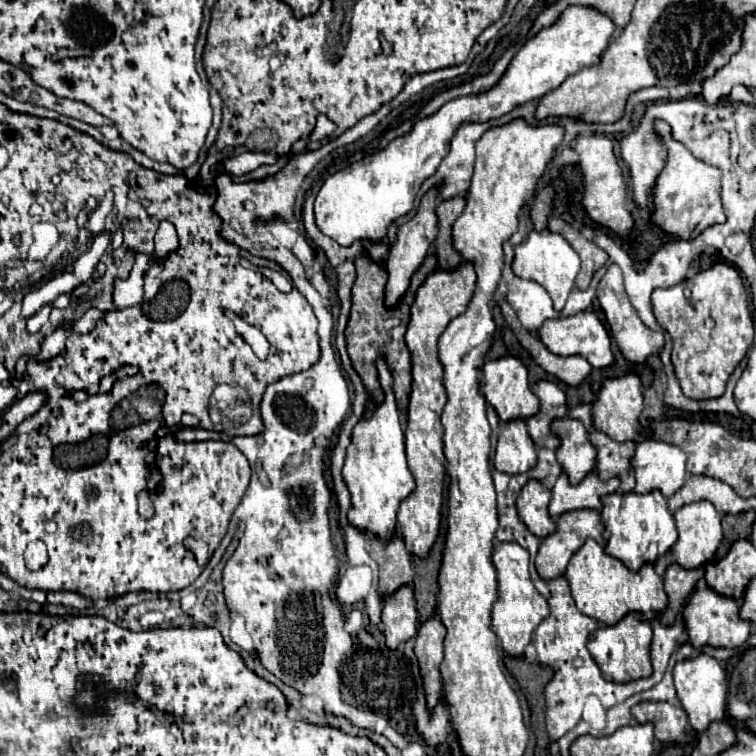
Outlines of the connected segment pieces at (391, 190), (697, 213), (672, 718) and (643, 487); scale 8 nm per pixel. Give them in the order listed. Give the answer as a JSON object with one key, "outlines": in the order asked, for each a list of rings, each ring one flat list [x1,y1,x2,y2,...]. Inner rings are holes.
{"outlines":[[[566,8,554,28,544,28,538,36,534,36,534,40,528,40,518,50,498,84,490,90,446,102,436,114,416,122,408,134,394,138,382,152,366,156,332,174,322,184,314,202,318,230,336,240,340,246,352,246,356,240,382,242,388,236,388,226,412,210,422,182,436,172,438,164,450,150,454,132,462,124,500,118,516,106,538,100,550,90,556,90,570,74,598,64,612,32,614,24,608,16,602,16,592,8]],[[662,120,654,122,654,132,664,140,668,148,668,158,662,172,652,186,652,204,654,210,650,214,650,222,662,228,668,234,674,234,682,240,694,240,708,226,722,224,726,220,722,204,720,204,720,176,722,172,698,158,682,144,670,136,670,126]],[[640,702,632,708,632,716,640,724,654,724,654,734,660,742,684,742,684,728,688,724,688,716,684,708,668,704,668,702]],[[644,440,636,446,632,468,636,472,636,494,660,490,670,498,686,480,686,454,674,444]]]}

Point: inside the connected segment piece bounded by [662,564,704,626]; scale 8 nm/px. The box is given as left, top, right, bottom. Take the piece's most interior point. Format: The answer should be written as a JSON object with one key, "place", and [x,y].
{"place":[680,582]}

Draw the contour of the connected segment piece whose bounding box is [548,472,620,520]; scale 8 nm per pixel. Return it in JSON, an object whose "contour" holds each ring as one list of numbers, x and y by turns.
{"contour":[[590,472,580,484,570,486,568,476,560,474,552,488,552,500,548,508,550,516,556,520,562,512,570,512,570,510,582,510,582,508,600,510,602,508,600,498,604,494,616,492,618,486,620,486,618,478,602,482,594,472]]}

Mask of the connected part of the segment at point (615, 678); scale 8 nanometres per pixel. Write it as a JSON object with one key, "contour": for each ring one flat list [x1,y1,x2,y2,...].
{"contour":[[630,612,614,626,604,626,596,630,588,642,588,650,596,660,604,680,610,682,634,682,640,678,648,678,652,674,650,666,650,642,652,642,652,626,650,622,642,620,638,612]]}

